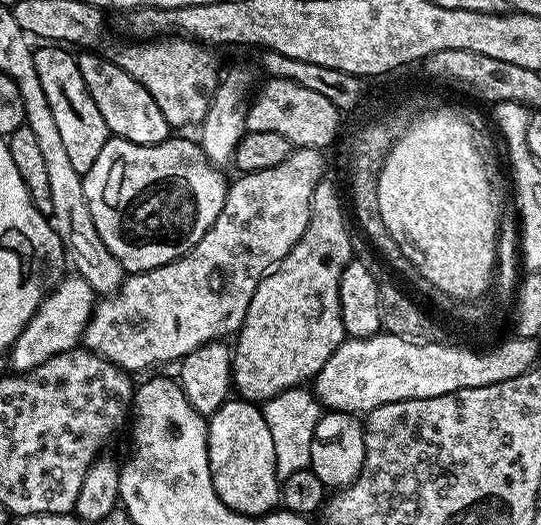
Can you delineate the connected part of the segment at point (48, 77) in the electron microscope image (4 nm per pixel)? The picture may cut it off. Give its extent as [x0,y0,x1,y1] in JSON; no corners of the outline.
[33,43,111,175]

